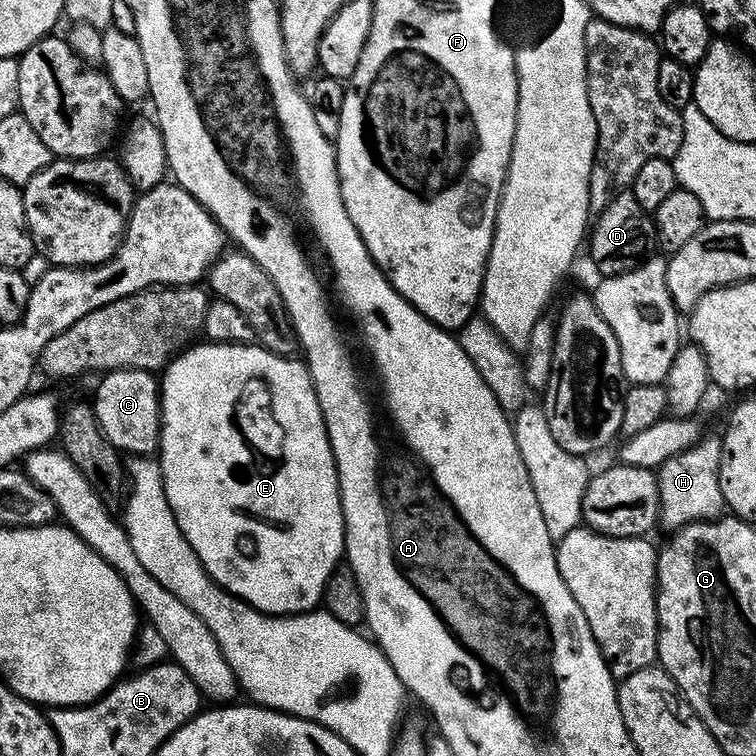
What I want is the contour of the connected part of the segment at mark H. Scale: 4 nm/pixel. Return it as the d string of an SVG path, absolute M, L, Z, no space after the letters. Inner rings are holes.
M703 435L695 446L668 459L657 469L660 498L657 523L664 533L671 534L687 524L716 520L723 515L726 505L720 482L722 444L719 435Z

